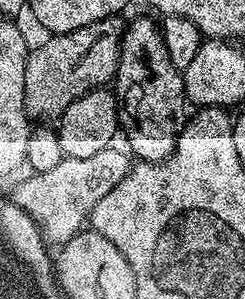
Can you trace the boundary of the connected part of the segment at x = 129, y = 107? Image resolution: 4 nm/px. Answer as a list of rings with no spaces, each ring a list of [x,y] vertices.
[[[136,19],[125,26],[114,94],[120,113],[119,126],[128,130],[127,146],[131,154],[142,163],[163,163],[174,153],[176,138],[184,128],[186,100],[184,76],[170,61],[170,53],[166,53],[166,41],[162,41],[157,20]]]

